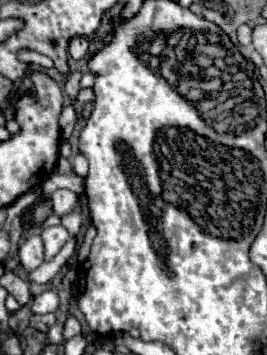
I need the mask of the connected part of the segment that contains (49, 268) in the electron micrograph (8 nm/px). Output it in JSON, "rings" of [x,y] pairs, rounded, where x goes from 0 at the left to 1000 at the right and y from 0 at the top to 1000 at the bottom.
{"rings":[[[262,670],[262,676],[247,682],[247,693],[225,704],[225,715],[217,715],[202,732],[165,738],[157,749],[142,749],[135,761],[112,766],[112,794],[135,794],[135,800],[172,800],[172,794],[187,794],[187,789],[225,766],[225,755],[270,727],[277,704],[285,704],[285,670]]]}

